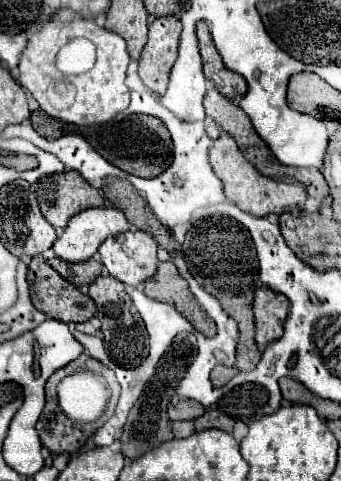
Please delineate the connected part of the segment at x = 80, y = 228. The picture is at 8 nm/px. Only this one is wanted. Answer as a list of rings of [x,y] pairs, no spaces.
[[[116,206],[86,208],[70,218],[64,234],[52,248],[66,262],[84,262],[96,254],[106,238],[122,234],[128,228],[124,212]]]

